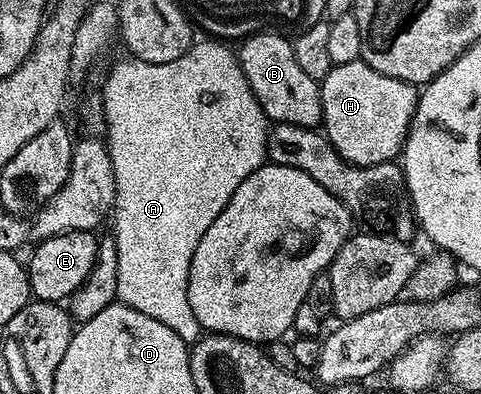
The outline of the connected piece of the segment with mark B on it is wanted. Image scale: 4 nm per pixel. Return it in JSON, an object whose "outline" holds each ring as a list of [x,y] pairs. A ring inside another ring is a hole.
{"outline":[[[255,34],[243,42],[243,47],[238,47],[239,63],[245,72],[245,80],[249,80],[249,88],[253,88],[253,96],[261,104],[272,123],[284,122],[298,126],[318,127],[323,120],[321,96],[319,95],[320,83],[314,82],[304,70],[297,65],[297,56],[293,56],[293,42],[290,37],[282,38],[279,34]]]}

